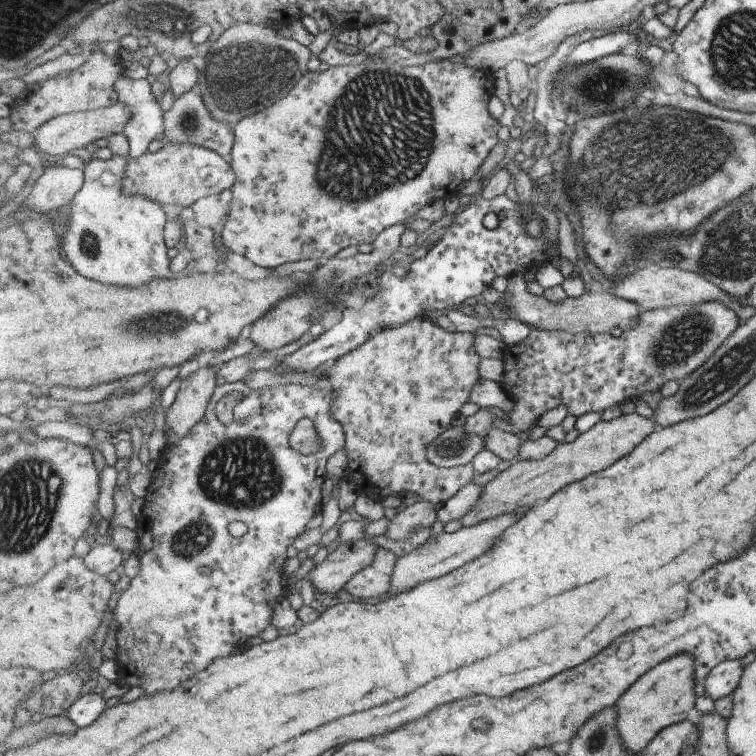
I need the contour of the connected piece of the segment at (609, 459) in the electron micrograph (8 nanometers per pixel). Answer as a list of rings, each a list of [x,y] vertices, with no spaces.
[[[634,412],[607,422],[599,421],[587,432],[579,434],[572,443],[561,443],[547,458],[540,461],[517,461],[498,474],[484,486],[480,500],[472,511],[461,518],[461,523],[465,527],[474,527],[499,516],[513,514],[519,507],[533,506],[539,500],[547,500],[563,486],[613,466],[617,460],[631,454],[645,438],[657,430],[655,414],[647,418]]]

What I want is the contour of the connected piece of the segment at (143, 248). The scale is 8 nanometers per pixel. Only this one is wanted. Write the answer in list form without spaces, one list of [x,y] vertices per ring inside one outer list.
[[[113,156],[110,159],[101,160],[92,158],[84,168],[83,188],[75,195],[68,208],[72,222],[64,228],[60,235],[64,238],[64,251],[72,262],[75,270],[87,278],[114,287],[129,287],[138,289],[152,283],[155,280],[179,278],[179,273],[171,272],[171,260],[167,256],[167,244],[165,244],[165,224],[170,215],[163,210],[161,203],[151,199],[124,195],[122,186],[127,168],[129,168],[131,156]]]

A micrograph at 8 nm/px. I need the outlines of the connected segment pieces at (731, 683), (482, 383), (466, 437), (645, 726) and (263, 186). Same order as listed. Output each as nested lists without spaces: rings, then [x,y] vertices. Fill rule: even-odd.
[[[727,659],[719,662],[704,682],[705,696],[717,702],[722,696],[731,694],[739,682],[743,667],[744,665],[739,659]]]
[[[479,380],[469,394],[468,403],[473,403],[481,409],[503,410],[508,413],[513,408],[506,388],[499,381]]]
[[[463,427],[447,429],[429,446],[430,464],[440,469],[471,464],[484,449],[483,435],[469,435]]]
[[[679,654],[649,670],[635,686],[631,686],[631,690],[627,690],[627,694],[623,694],[619,702],[619,732],[629,752],[643,752],[663,729],[686,721],[695,714],[695,667],[696,658],[691,654]]]
[[[369,58],[363,64],[350,64],[329,67],[326,71],[313,71],[303,75],[295,85],[291,94],[266,108],[260,113],[239,121],[235,127],[235,150],[233,150],[233,166],[235,166],[235,188],[231,188],[232,199],[229,204],[230,213],[221,235],[224,246],[230,252],[242,254],[256,266],[267,269],[279,268],[289,262],[299,260],[329,260],[341,250],[349,246],[373,244],[377,236],[390,226],[401,226],[407,218],[419,214],[425,206],[447,198],[455,198],[459,194],[459,186],[472,180],[487,160],[491,150],[499,140],[499,121],[489,114],[489,100],[493,94],[493,73],[468,67],[465,62],[430,61],[413,66],[401,66],[381,58],[379,62],[371,62]]]

